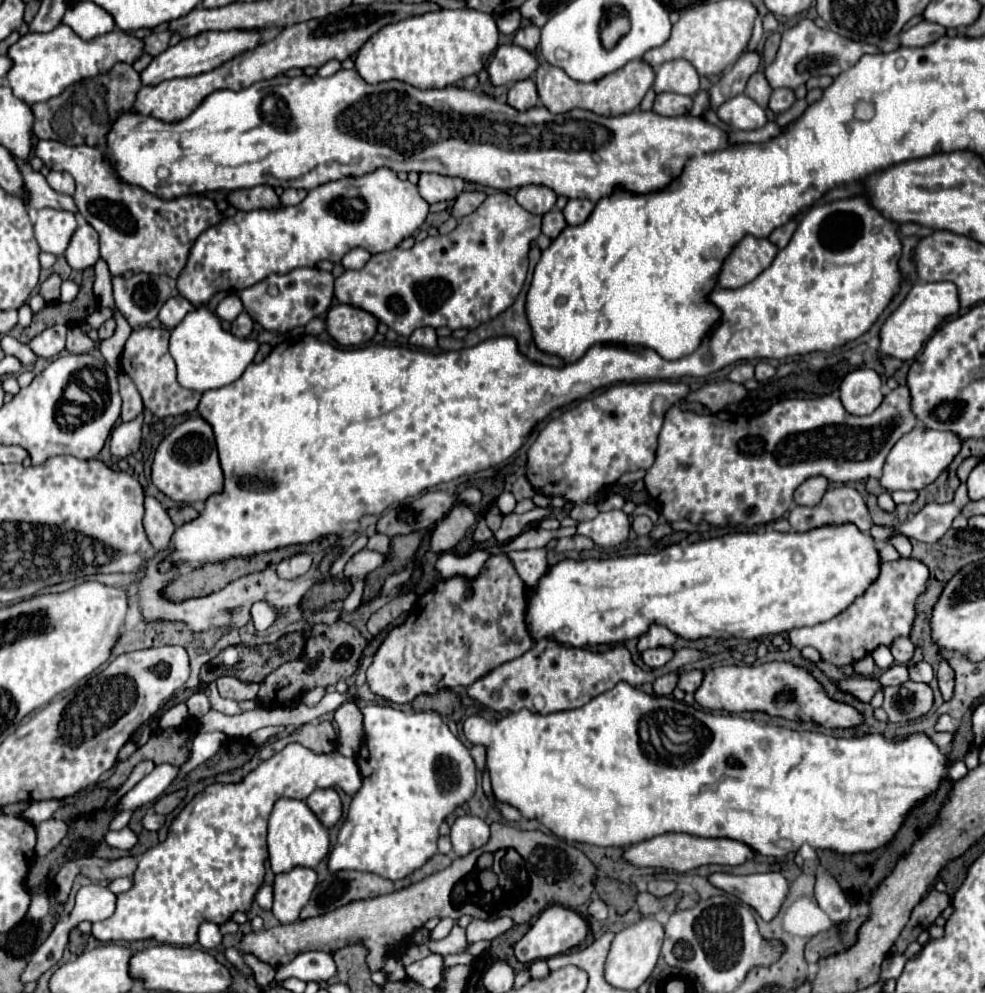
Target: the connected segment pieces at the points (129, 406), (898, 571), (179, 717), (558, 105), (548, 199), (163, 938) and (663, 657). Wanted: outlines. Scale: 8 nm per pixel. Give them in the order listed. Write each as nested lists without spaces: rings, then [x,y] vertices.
[[[119,374],[119,392],[123,398],[123,410],[121,410],[121,420],[129,422],[133,418],[137,418],[143,412],[143,402],[141,402],[141,394],[135,388],[133,380],[127,374]]]
[[[911,558],[883,562],[877,580],[871,582],[869,588],[859,598],[855,598],[849,608],[827,622],[791,630],[789,640],[797,648],[817,648],[823,660],[851,665],[855,660],[871,654],[877,646],[889,646],[897,636],[909,636],[911,624],[915,620],[915,600],[919,598],[919,594],[923,594],[923,588],[927,586],[927,576],[927,566]]]
[[[181,702],[181,704],[169,708],[169,710],[161,716],[159,726],[161,726],[161,728],[179,728],[179,726],[185,724],[187,718],[189,718],[189,714],[187,714],[187,704]]]
[[[541,60],[539,68],[537,68],[537,76],[535,76],[539,98],[549,112],[565,114],[575,108],[581,108],[581,110],[589,110],[589,112],[595,112],[601,116],[621,116],[621,114],[627,114],[627,112],[633,112],[635,108],[639,108],[643,96],[651,88],[653,80],[655,80],[655,72],[643,60],[633,60],[633,62],[625,64],[623,68],[607,74],[605,78],[601,78],[597,82],[589,82],[589,84],[571,80],[561,68],[555,68],[555,66],[547,64],[545,60]]]
[[[533,184],[519,188],[515,198],[531,214],[547,214],[557,202],[557,194],[551,188],[533,186]]]
[[[287,744],[269,760],[259,762],[259,766],[237,784],[209,784],[191,800],[191,808],[187,804],[173,818],[165,842],[159,842],[139,856],[131,890],[117,894],[115,914],[103,922],[95,922],[91,934],[99,942],[133,942],[153,938],[161,944],[191,946],[197,942],[197,930],[203,922],[223,924],[235,912],[247,914],[265,876],[265,860],[269,858],[267,820],[273,804],[279,798],[305,800],[315,788],[331,786],[341,786],[349,796],[355,794],[355,788],[359,788],[359,768],[355,768],[355,760],[341,756],[337,750],[329,754],[315,754],[301,744]]]
[[[653,648],[653,650],[643,652],[641,658],[651,670],[657,670],[657,668],[665,666],[673,658],[673,650],[671,648]]]

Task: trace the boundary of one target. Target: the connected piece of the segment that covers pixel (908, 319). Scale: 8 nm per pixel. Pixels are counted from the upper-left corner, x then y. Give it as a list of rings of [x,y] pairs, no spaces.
[[[927,282],[927,284],[913,284],[905,300],[899,304],[899,308],[887,316],[887,320],[881,326],[879,332],[879,352],[899,358],[899,360],[913,360],[917,352],[923,348],[923,344],[933,336],[935,328],[943,324],[945,318],[957,314],[959,300],[957,300],[957,288],[951,282]]]

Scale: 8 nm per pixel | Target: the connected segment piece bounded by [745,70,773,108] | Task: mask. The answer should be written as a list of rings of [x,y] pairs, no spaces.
[[[761,70],[755,72],[755,74],[749,78],[747,88],[745,88],[745,94],[747,94],[749,98],[753,98],[753,100],[755,100],[759,106],[763,106],[763,108],[767,108],[767,102],[769,102],[771,92],[773,92],[773,88],[769,86],[769,82],[767,82],[767,78],[763,76]]]

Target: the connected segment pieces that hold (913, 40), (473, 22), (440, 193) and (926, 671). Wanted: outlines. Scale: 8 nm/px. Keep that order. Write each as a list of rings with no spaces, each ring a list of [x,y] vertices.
[[[923,20],[917,26],[913,26],[911,30],[899,34],[899,38],[901,38],[901,46],[929,46],[945,34],[947,34],[947,28]]]
[[[437,10],[427,12],[423,16],[411,16],[395,24],[383,26],[379,32],[375,32],[355,54],[355,70],[361,74],[363,80],[369,84],[379,84],[387,80],[401,80],[415,88],[427,90],[427,88],[445,88],[455,84],[457,80],[477,74],[497,48],[499,30],[495,24],[495,18],[491,14],[479,12],[479,10]]]
[[[435,172],[419,174],[419,194],[427,204],[437,204],[445,200],[453,200],[463,192],[463,178],[455,176],[441,176]]]
[[[919,662],[909,666],[909,680],[911,682],[925,682],[929,684],[933,678],[933,668],[927,662]]]

